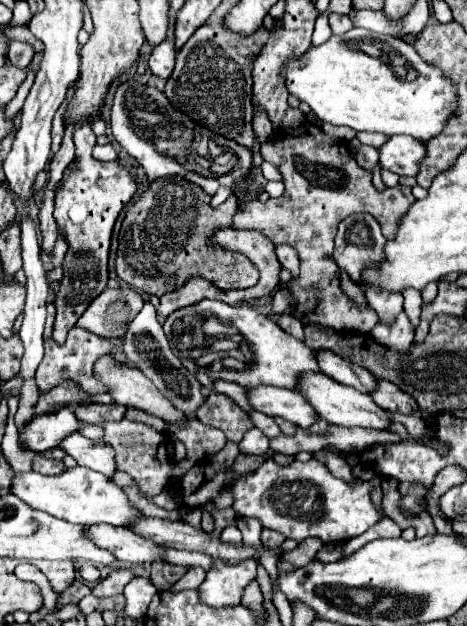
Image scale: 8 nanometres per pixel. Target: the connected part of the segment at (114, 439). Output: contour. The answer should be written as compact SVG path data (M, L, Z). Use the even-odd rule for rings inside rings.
M120 420L120 422L106 422L104 424L106 436L104 440L116 450L116 460L118 460L118 470L130 472L130 476L136 480L140 490L154 498L160 494L164 488L170 486L174 462L168 458L166 450L166 436L158 434L154 428L142 424L142 422L130 422L130 420Z

